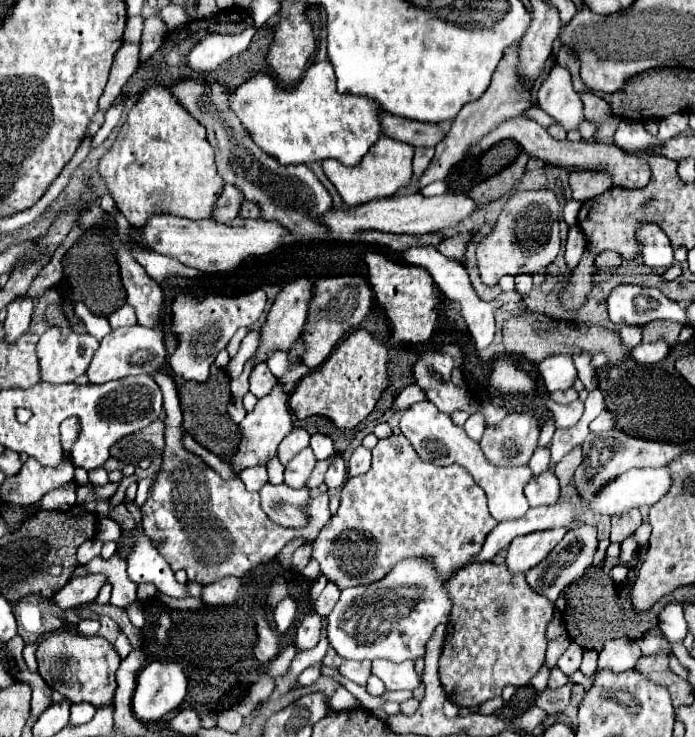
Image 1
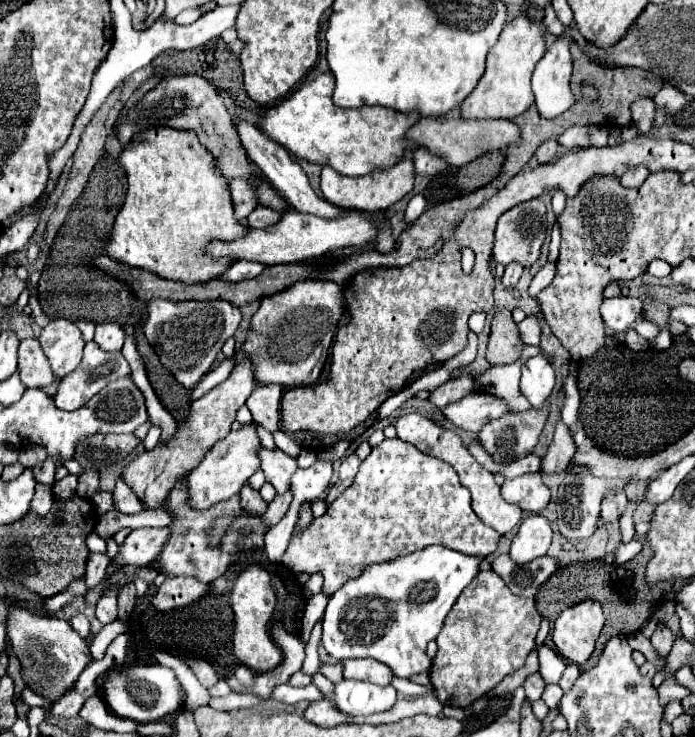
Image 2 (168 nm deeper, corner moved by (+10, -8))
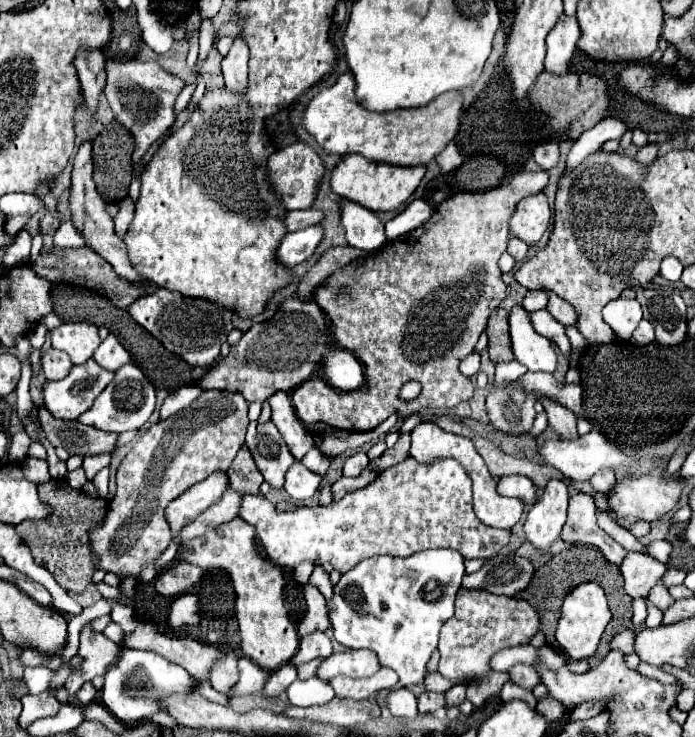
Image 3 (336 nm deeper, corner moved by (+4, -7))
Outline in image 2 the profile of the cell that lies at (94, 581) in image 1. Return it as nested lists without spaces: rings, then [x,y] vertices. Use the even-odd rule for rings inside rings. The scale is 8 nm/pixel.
[[[144,527],[144,529],[134,529],[122,547],[118,547],[118,555],[116,561],[112,565],[108,565],[108,577],[118,571],[118,565],[148,565],[150,561],[156,559],[156,555],[162,551],[162,547],[166,545],[166,541],[170,539],[172,531],[168,527],[164,529],[152,529],[152,527]]]

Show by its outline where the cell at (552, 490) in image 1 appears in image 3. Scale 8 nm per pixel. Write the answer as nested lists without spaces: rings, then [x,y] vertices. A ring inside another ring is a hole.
[[[518,474],[502,476],[498,482],[498,494],[508,496],[508,498],[518,498],[526,504],[534,504],[538,500],[534,482],[526,476],[518,476]]]

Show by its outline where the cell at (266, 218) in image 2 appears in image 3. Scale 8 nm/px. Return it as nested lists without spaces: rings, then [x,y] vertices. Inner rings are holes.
[[[308,208],[308,210],[290,210],[284,216],[284,224],[288,228],[288,232],[296,232],[296,230],[304,230],[308,226],[314,226],[322,220],[322,212]]]

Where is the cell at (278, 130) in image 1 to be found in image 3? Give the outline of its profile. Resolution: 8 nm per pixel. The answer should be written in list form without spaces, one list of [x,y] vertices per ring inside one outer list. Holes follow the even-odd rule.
[[[350,72],[340,74],[336,84],[320,90],[304,108],[302,112],[302,124],[308,134],[316,138],[316,142],[328,152],[328,154],[362,154],[370,162],[384,162],[384,164],[398,164],[398,166],[416,166],[416,164],[428,164],[436,154],[444,150],[444,146],[456,136],[458,130],[458,116],[462,110],[462,94],[450,92],[438,96],[428,106],[410,108],[410,110],[394,110],[394,112],[368,112],[362,108],[354,98],[354,76]]]

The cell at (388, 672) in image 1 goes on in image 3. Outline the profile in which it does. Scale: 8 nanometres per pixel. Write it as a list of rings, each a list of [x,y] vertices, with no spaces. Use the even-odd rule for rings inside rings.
[[[346,650],[328,656],[318,668],[318,678],[328,682],[330,678],[342,674],[350,678],[370,678],[374,676],[382,664],[372,650]]]

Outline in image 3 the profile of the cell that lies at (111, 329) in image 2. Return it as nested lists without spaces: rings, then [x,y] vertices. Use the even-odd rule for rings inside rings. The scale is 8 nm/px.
[[[108,334],[108,338],[96,348],[94,360],[108,370],[118,370],[120,366],[128,364],[132,358],[128,350],[118,342],[118,338],[114,334]]]

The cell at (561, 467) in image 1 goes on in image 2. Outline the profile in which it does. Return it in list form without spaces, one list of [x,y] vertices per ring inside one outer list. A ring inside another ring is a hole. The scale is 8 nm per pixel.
[[[558,419],[556,421],[556,429],[554,429],[554,437],[552,437],[552,443],[548,445],[546,455],[542,457],[542,471],[546,475],[562,473],[568,467],[574,451],[576,451],[576,445],[574,445],[572,433],[564,425],[564,421]]]

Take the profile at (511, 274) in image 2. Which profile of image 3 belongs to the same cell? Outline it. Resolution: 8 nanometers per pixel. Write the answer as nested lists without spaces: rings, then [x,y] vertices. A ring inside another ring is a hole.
[[[510,238],[510,242],[508,242],[508,254],[516,262],[524,262],[526,254],[528,254],[528,246],[522,240],[518,240],[518,238]]]

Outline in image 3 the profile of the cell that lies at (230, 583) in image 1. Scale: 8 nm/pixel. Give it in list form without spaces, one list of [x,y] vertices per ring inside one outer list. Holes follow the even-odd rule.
[[[188,562],[174,564],[170,570],[160,574],[160,578],[156,580],[156,590],[162,596],[174,600],[184,592],[192,592],[194,586],[202,580],[202,576],[204,571],[196,565]]]

